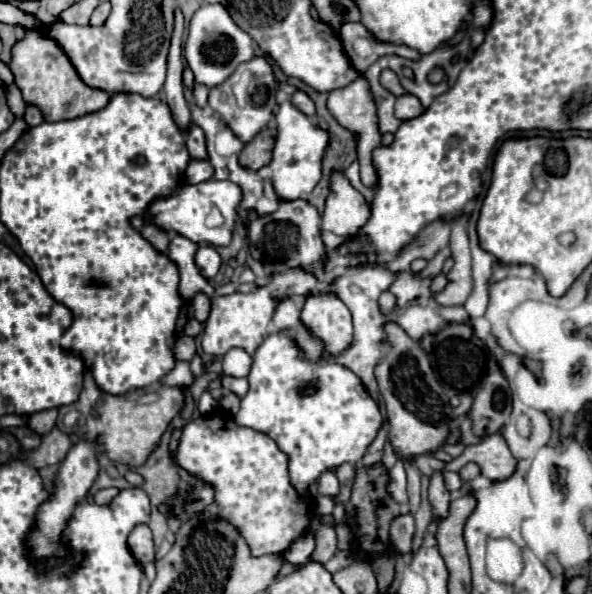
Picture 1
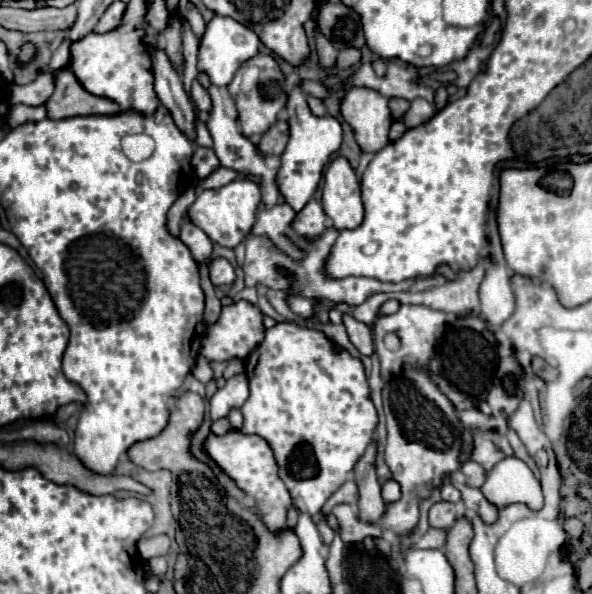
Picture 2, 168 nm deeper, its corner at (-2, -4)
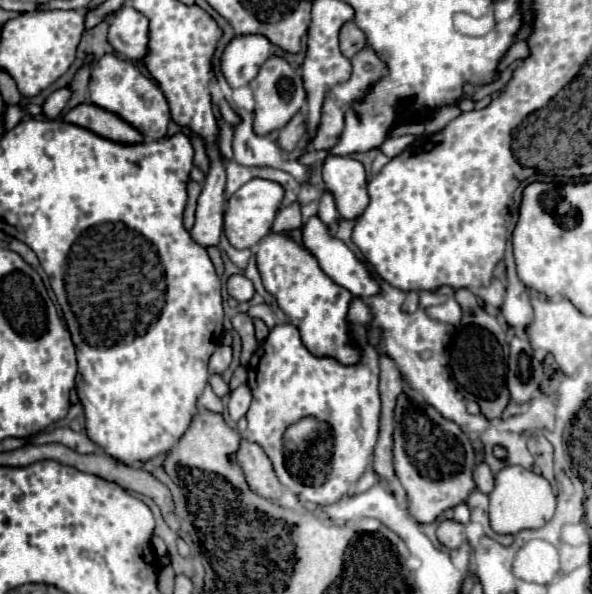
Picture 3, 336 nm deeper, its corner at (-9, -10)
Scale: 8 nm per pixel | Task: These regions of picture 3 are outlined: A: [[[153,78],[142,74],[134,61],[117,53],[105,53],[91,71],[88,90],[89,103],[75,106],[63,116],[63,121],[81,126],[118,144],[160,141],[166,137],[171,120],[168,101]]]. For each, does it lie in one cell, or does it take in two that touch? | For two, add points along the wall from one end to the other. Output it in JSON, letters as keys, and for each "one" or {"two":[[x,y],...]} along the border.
{"A":{"two":[[89,103],[115,113],[132,125],[146,139]]}}

